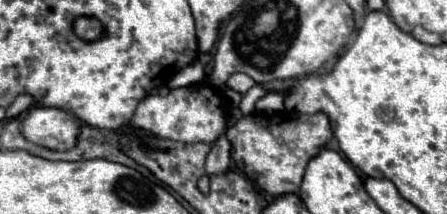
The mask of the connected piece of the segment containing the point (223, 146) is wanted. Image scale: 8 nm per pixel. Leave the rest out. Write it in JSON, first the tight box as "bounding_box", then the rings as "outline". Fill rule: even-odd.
{"bounding_box":[206,136,230,174],"outline":[[[222,136],[212,144],[212,150],[206,158],[206,172],[224,174],[228,170],[230,170],[230,142],[226,140],[226,136]]]}

